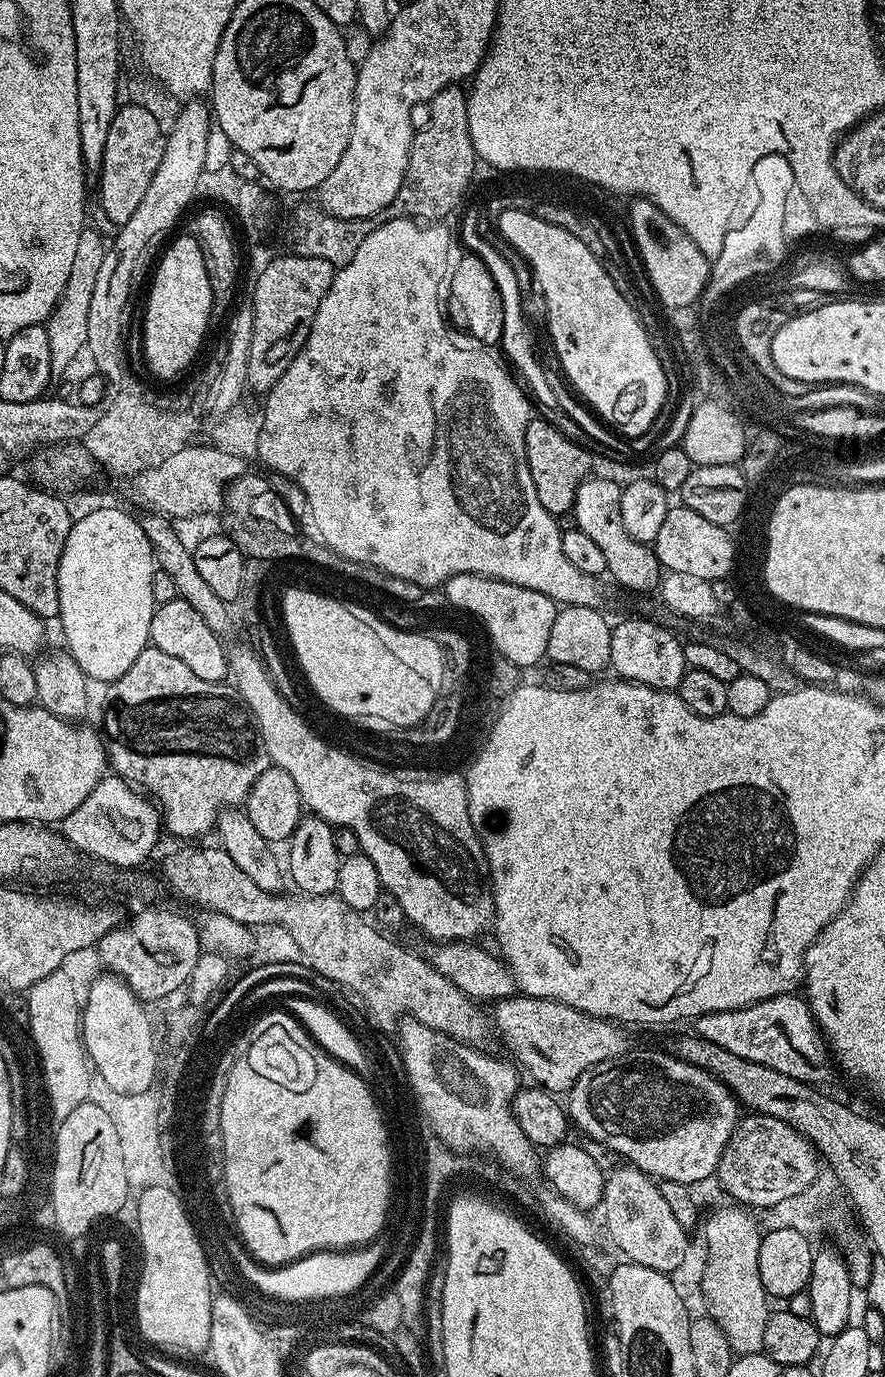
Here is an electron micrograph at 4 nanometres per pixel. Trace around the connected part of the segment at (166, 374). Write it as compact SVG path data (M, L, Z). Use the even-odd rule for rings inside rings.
M184 234L170 244L163 249L160 265L155 265L151 273L148 305L144 308L144 360L149 370L164 380L191 366L212 320L212 287L198 242Z

